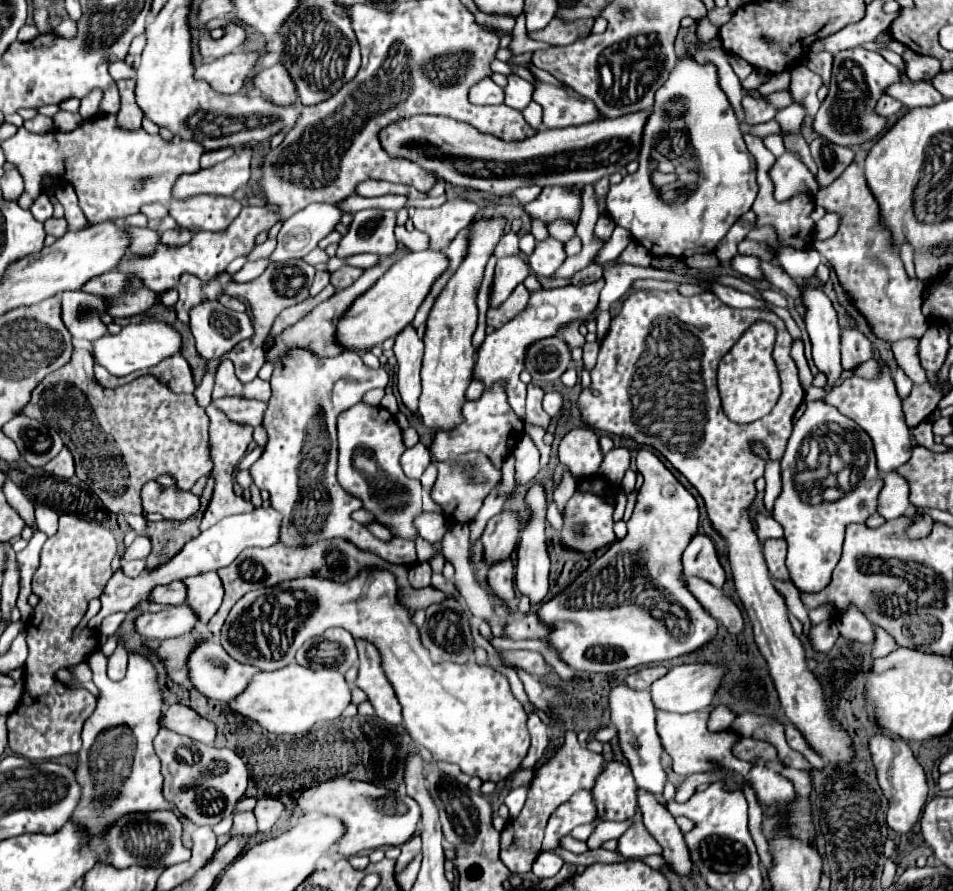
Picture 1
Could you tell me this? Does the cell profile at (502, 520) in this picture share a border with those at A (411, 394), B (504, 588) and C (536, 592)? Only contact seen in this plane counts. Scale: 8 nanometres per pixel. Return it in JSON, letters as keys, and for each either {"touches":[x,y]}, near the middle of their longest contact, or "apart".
{"A":"apart","B":{"touches":[501,559]},"C":{"touches":[518,538]}}

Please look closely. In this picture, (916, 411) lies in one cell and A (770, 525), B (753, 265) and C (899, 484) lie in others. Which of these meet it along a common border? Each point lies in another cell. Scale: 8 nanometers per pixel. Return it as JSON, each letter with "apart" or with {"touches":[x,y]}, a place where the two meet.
{"A":"apart","B":"apart","C":"apart"}

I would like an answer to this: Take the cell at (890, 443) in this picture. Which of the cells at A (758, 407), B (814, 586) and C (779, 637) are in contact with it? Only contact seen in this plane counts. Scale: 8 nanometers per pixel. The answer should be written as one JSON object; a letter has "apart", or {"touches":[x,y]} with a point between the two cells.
{"A":"apart","B":{"touches":[856,423]},"C":{"touches":[797,369]}}

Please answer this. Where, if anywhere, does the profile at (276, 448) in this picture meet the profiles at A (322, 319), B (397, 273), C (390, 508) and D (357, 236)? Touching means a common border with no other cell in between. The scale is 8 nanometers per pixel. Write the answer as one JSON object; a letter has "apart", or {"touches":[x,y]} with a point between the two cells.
{"A":{"touches":[307,348]},"B":{"touches":[352,351]},"C":{"touches":[350,492]},"D":"apart"}

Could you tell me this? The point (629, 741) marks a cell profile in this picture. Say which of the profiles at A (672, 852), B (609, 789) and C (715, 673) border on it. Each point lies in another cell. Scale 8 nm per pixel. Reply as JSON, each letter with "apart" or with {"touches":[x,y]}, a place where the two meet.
{"A":{"touches":[653,796]},"B":{"touches":[632,773]},"C":{"touches":[651,700]}}

